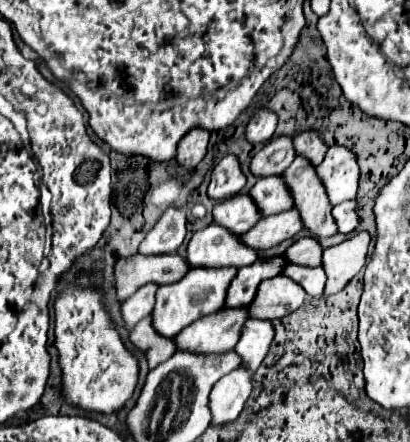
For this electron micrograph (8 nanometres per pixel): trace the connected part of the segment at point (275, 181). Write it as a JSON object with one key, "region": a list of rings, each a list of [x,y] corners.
{"region":[[[281,174],[259,178],[251,188],[251,198],[255,198],[263,216],[279,214],[281,210],[289,210],[293,206],[293,194]]]}

